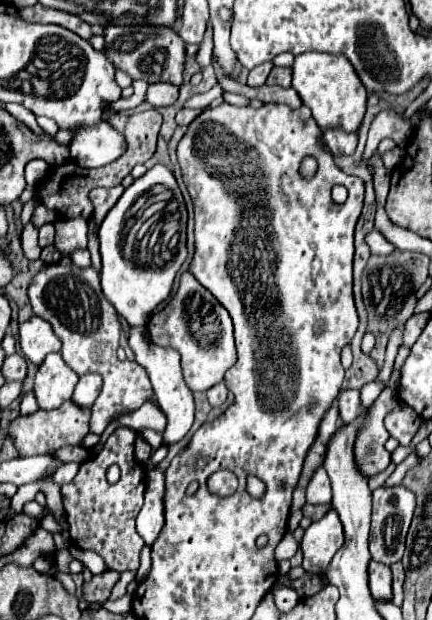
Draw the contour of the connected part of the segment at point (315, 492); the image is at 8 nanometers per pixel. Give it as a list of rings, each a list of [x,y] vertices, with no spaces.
[[[318,466],[306,488],[306,502],[308,504],[330,504],[330,496],[332,496],[330,480],[326,476],[326,470]]]

